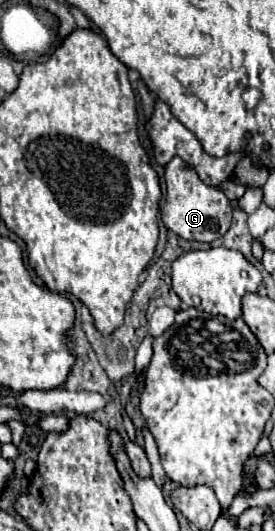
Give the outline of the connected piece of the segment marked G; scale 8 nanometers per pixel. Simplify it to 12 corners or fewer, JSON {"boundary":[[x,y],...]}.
{"boundary":[[182,158],[166,164],[168,230],[214,242],[232,224],[222,190]]}

